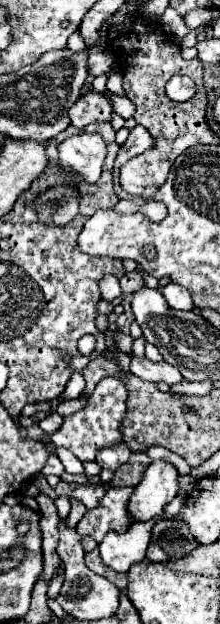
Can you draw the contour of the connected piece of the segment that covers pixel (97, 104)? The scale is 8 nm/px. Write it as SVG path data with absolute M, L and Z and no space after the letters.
M88 91L70 107L70 121L76 129L82 129L96 121L110 121L112 107L102 93Z

